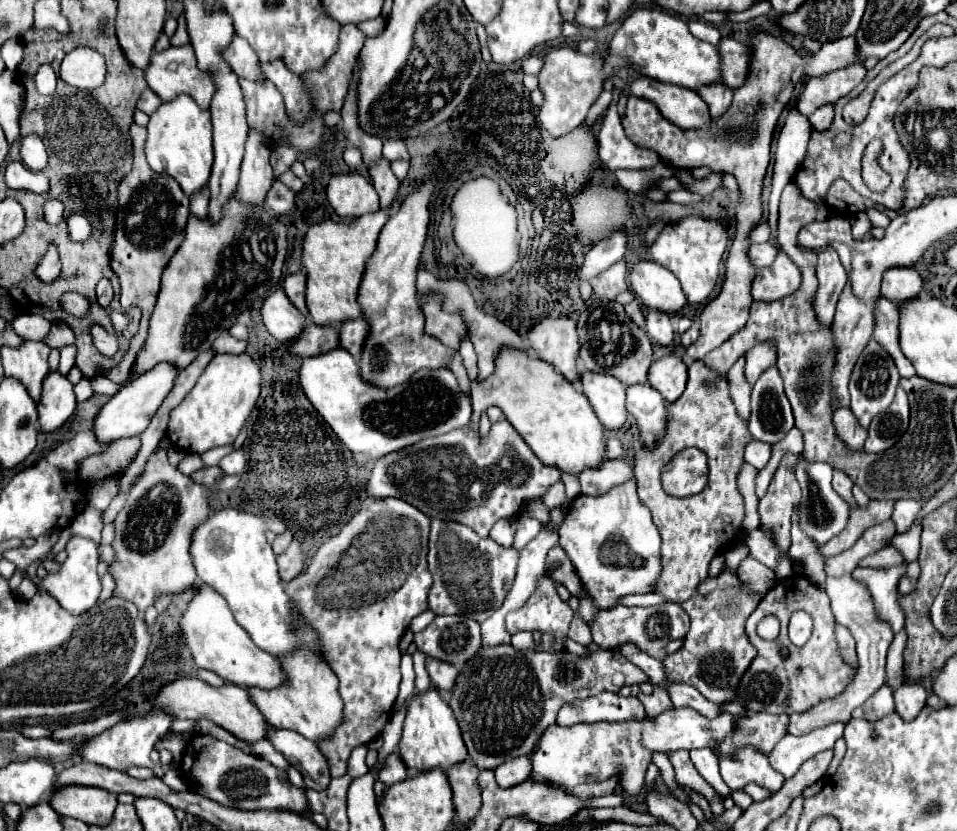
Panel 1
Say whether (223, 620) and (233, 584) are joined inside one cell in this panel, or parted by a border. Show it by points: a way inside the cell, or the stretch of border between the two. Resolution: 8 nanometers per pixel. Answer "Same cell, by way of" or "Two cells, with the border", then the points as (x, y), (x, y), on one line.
Two cells, with the border (198, 582), (214, 588), (216, 592), (224, 596), (236, 622), (246, 629), (253, 643), (258, 648), (276, 657)

